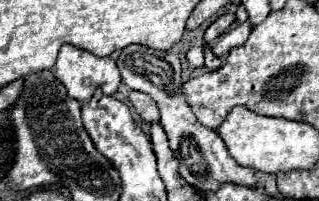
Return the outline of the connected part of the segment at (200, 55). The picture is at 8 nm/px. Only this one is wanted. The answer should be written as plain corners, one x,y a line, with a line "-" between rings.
203,45
200,47
193,47
186,54
186,59
189,62
189,65
194,68
201,68
204,65
204,49

